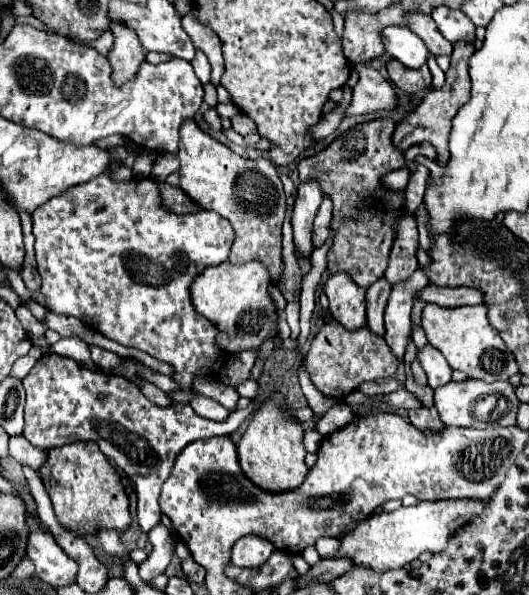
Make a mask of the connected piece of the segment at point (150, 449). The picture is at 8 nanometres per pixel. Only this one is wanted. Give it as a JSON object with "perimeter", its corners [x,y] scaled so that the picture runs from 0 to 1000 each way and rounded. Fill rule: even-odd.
{"perimeter":[[[89,595],[81,598],[59,625],[43,635],[43,649],[51,659],[51,679],[47,679],[47,719],[43,733],[70,753],[93,756],[108,750],[123,750],[146,739],[176,739],[187,746],[195,763],[221,783],[229,787],[244,803],[270,800],[278,807],[251,807],[255,827],[259,827],[259,871],[263,871],[263,887],[267,894],[282,897],[293,881],[304,877],[304,857],[301,857],[301,824],[308,810],[319,803],[327,776],[335,763],[369,739],[380,736],[403,736],[403,733],[429,733],[440,729],[452,713],[474,696],[478,679],[471,679],[463,689],[440,689],[425,709],[403,709],[391,703],[380,703],[365,692],[361,682],[353,679],[323,679],[319,686],[301,686],[289,676],[282,676],[263,652],[236,639],[233,632],[214,632],[214,629],[195,629],[195,625],[172,625],[146,612],[134,602],[108,598],[108,595]]]}

